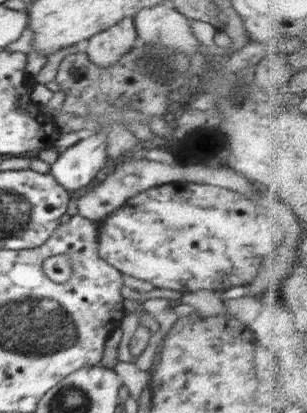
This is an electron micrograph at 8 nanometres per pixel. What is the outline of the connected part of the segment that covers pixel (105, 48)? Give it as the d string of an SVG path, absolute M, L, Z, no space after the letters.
M131 17L107 28L88 40L87 57L97 66L107 68L135 47L137 28Z

